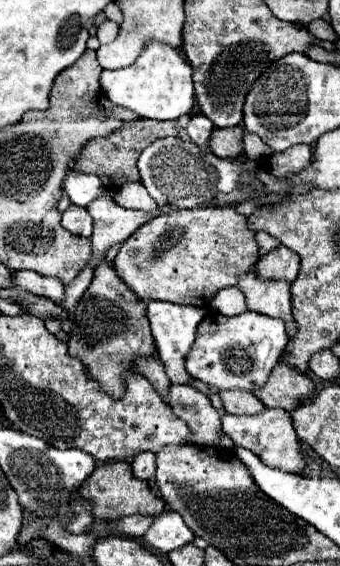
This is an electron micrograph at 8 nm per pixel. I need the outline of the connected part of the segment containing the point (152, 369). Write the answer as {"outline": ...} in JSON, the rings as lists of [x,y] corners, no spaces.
{"outline":[[[147,357],[147,359],[137,359],[137,369],[143,377],[149,379],[149,383],[155,387],[155,391],[163,397],[163,401],[167,401],[167,389],[171,387],[165,367],[159,361],[159,357]]]}

